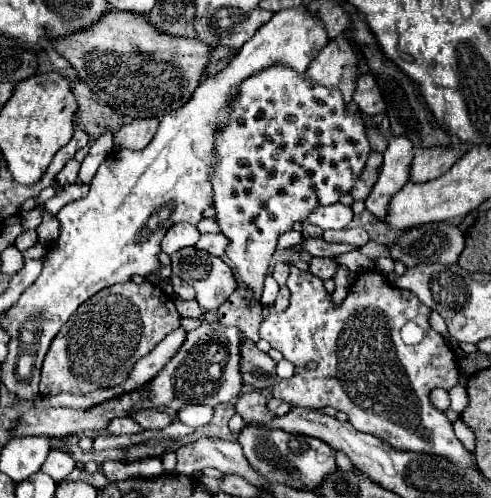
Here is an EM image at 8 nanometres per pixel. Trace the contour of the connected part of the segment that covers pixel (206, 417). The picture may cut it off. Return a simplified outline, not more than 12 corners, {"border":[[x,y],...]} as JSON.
{"border":[[183,408],[179,420],[191,428],[209,424],[213,408]]}

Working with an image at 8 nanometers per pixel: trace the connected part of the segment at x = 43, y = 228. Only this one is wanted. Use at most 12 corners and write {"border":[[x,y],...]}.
{"border":[[43,214],[37,232],[39,244],[45,248],[53,244],[57,236],[55,216]]}

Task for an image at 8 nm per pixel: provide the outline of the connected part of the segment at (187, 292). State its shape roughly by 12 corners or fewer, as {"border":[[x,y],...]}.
{"border":[[171,274],[171,286],[183,300],[193,300],[195,290],[177,274]]}

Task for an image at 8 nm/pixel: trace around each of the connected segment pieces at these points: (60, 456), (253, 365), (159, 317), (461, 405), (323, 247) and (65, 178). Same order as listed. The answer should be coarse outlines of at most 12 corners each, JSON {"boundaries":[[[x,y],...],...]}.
{"boundaries":[[[51,450],[43,472],[63,480],[75,468],[69,454]],[[243,340],[241,374],[255,390],[279,382],[275,360]],[[151,282],[79,306],[39,392],[121,384],[181,316]],[[463,386],[449,390],[451,410],[461,414],[467,404],[467,390]],[[303,238],[311,256],[335,258],[357,250],[351,244],[329,244],[323,238]],[[75,158],[55,176],[63,186],[77,180],[79,166]]]}

